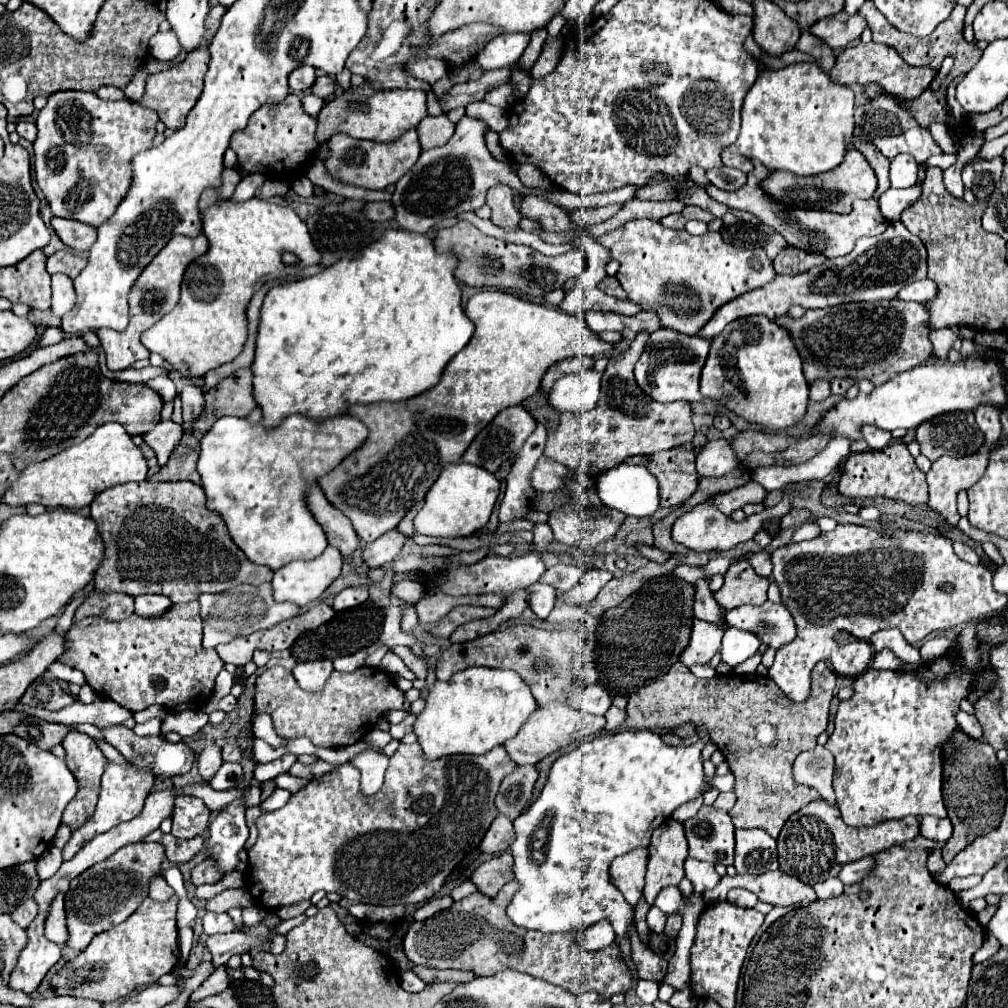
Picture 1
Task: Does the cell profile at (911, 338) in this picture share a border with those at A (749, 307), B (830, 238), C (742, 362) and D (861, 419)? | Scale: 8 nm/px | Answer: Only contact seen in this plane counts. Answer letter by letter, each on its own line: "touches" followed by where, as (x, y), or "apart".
A: touches (851, 302)
B: apart
C: touches (794, 347)
D: touches (903, 371)

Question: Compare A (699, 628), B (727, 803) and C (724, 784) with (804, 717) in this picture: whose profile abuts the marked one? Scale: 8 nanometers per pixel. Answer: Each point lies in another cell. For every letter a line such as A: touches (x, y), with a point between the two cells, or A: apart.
A: touches (683, 664)
B: touches (735, 801)
C: touches (735, 779)

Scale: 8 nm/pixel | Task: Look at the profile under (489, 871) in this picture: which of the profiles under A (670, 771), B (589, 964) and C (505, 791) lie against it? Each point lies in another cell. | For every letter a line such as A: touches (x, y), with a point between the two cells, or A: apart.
A: touches (513, 864)
B: touches (497, 893)
C: apart

